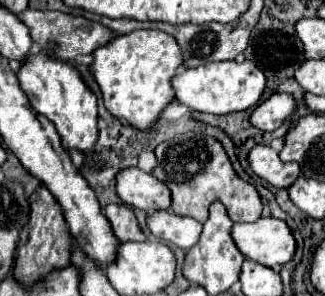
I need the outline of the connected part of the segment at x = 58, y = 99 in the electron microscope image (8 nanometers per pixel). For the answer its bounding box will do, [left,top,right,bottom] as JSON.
[17,52,99,154]

